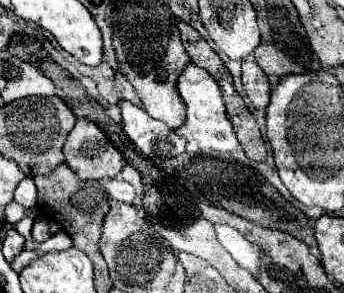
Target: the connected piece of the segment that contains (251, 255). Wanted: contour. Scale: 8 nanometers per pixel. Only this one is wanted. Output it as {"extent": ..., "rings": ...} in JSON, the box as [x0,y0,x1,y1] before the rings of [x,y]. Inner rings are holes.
{"extent":[216,225,260,277],"rings":[[[216,225],[216,233],[218,233],[220,243],[228,247],[234,261],[240,267],[248,269],[256,277],[256,271],[260,269],[260,251],[258,251],[258,247],[252,245],[250,241],[246,241],[244,235],[240,231],[236,231],[234,227]]]}

